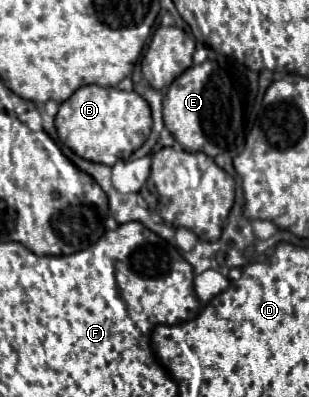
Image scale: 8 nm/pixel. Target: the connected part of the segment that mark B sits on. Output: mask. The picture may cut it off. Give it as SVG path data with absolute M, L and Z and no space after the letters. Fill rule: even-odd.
M83 85L61 103L55 115L55 127L59 137L53 143L61 153L59 141L87 161L113 165L119 159L129 159L129 155L147 141L151 133L151 109L147 101L133 91L127 93L115 87Z

